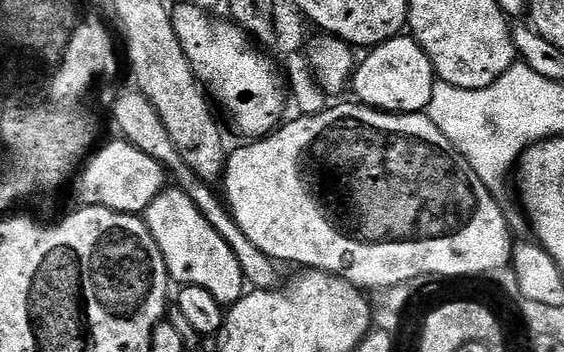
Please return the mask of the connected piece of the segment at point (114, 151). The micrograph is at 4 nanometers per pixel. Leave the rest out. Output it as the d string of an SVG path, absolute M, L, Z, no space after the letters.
M117 139L99 149L84 162L72 182L71 190L77 196L76 204L81 207L98 205L100 209L110 209L116 213L144 214L166 188L167 172L164 166L124 139Z

